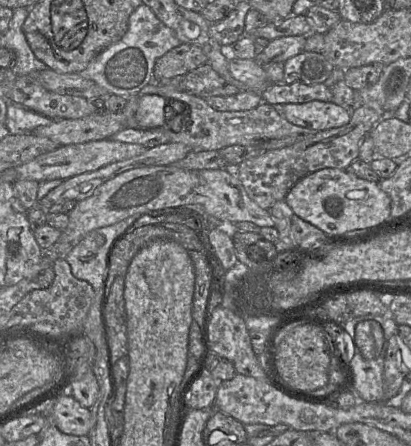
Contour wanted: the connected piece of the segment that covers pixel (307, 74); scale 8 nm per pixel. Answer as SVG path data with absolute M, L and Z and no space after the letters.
M302 51L284 63L283 82L308 85L324 83L334 68L322 53Z

